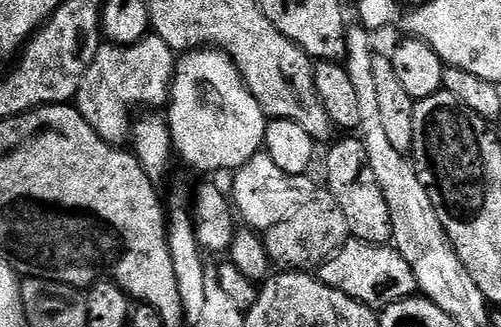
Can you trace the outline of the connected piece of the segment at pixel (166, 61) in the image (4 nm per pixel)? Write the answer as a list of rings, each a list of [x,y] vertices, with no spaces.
[[[156,36],[144,37],[131,46],[103,44],[96,52],[96,60],[92,60],[92,68],[84,72],[76,108],[105,142],[121,147],[130,142],[130,127],[135,111],[139,108],[162,108],[169,103],[175,73],[175,50]]]

